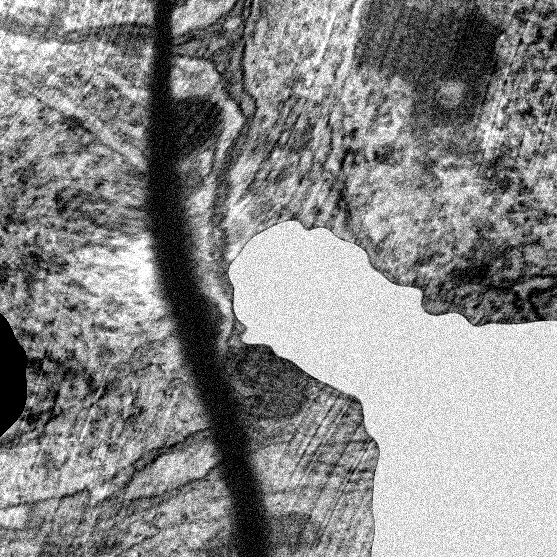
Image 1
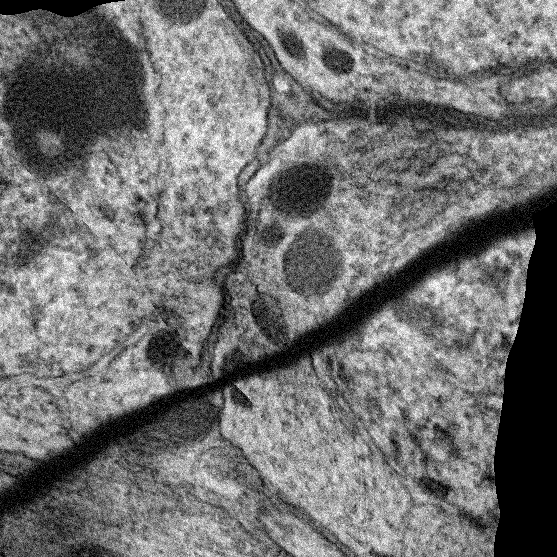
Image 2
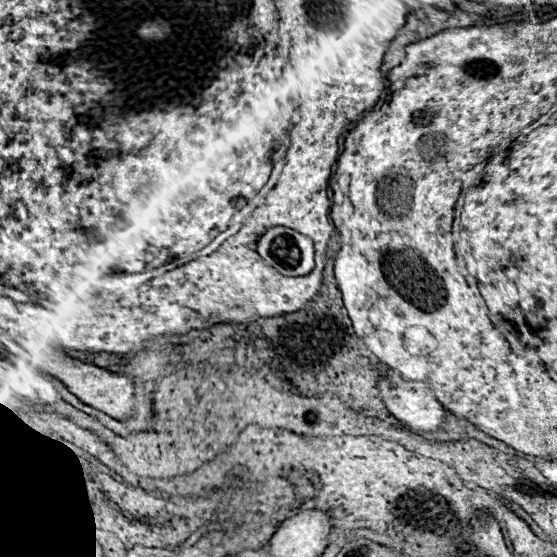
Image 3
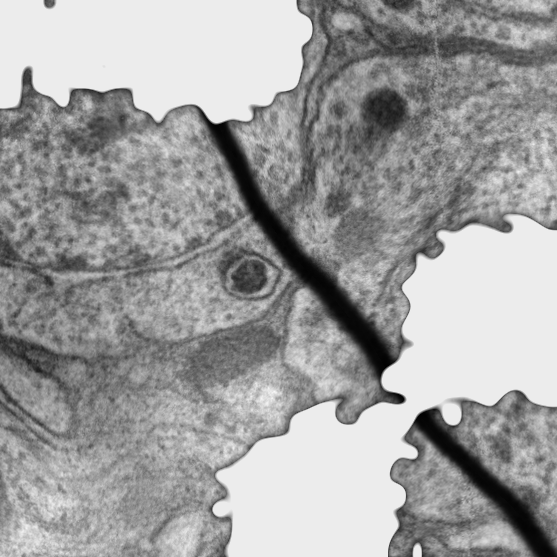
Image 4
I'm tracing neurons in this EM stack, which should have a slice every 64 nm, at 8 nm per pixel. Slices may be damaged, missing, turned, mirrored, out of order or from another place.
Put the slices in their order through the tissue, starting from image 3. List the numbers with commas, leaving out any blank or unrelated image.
3, 4, 2, 1

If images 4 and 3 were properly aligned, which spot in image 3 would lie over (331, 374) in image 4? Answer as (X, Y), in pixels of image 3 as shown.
(409, 360)

